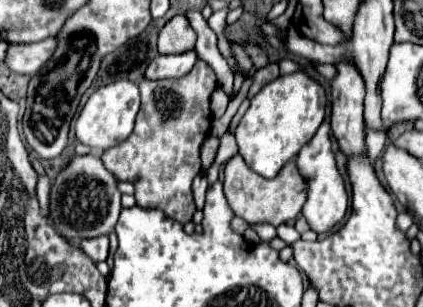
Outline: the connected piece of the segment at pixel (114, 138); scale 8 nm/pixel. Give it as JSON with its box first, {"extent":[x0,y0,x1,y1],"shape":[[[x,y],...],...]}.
{"extent":[74,80,140,152],"shape":[[[130,80],[110,82],[102,88],[98,88],[84,104],[84,108],[74,124],[76,138],[82,144],[86,144],[98,152],[108,150],[108,148],[124,142],[132,134],[138,108],[140,108],[140,94],[138,94],[138,86],[134,82],[130,82]]]}

